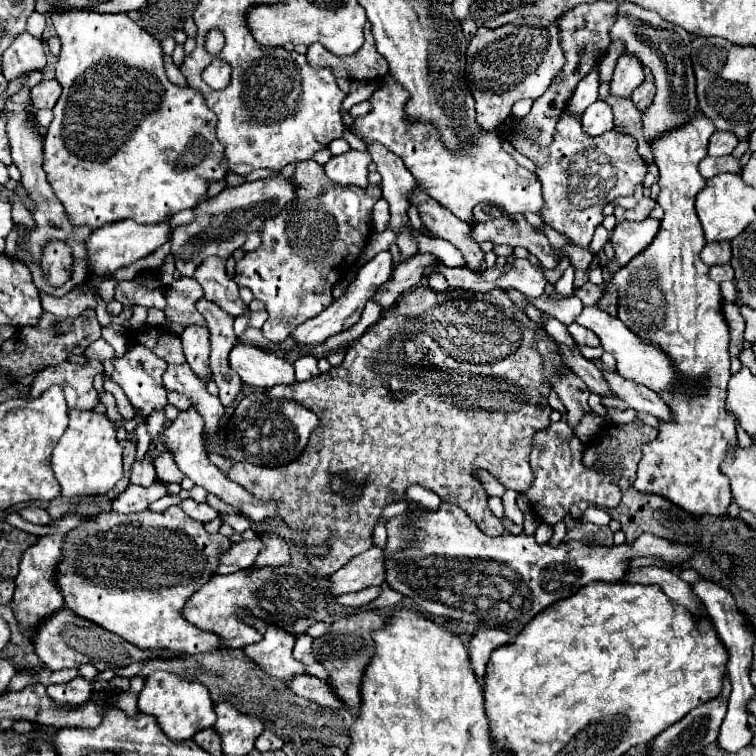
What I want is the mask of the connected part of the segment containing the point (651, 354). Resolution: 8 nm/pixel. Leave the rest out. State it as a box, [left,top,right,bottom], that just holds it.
[576,306,676,392]

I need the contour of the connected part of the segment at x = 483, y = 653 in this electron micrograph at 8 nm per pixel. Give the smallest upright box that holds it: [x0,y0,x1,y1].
[468,628,510,684]

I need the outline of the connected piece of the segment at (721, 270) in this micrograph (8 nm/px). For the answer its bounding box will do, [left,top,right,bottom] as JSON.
[710,264,734,282]

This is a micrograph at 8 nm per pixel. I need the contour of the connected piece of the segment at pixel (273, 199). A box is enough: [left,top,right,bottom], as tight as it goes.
[170,176,294,266]

